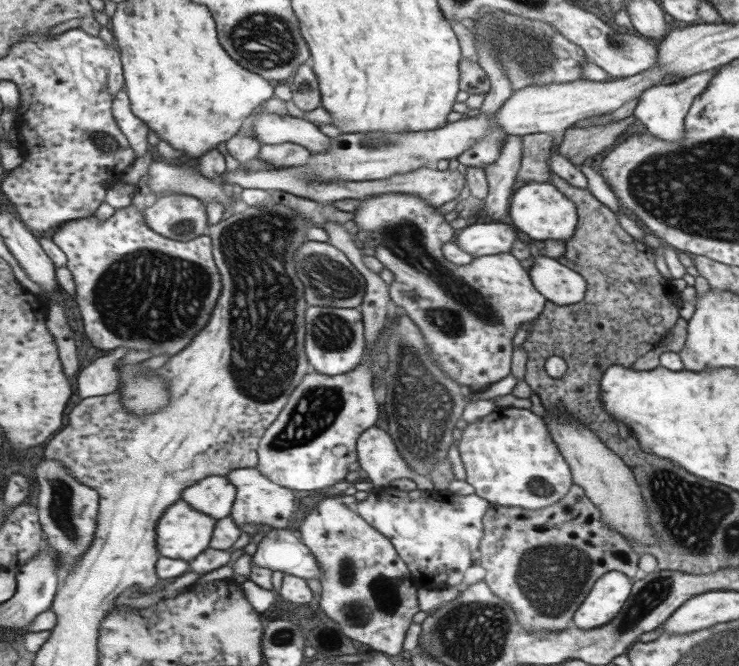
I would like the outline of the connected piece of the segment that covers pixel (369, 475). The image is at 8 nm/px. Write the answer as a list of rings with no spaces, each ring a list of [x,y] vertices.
[[[366,428],[356,440],[356,460],[362,477],[372,482],[373,487],[384,487],[396,478],[409,478],[419,490],[431,490],[428,476],[417,474],[401,458],[396,444],[385,430]]]

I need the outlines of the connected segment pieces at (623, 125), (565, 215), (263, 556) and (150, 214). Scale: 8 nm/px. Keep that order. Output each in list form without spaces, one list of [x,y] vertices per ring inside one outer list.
[[[629,115],[627,118],[605,125],[577,128],[571,126],[565,129],[558,142],[556,152],[565,157],[572,165],[581,165],[594,154],[615,146],[619,138],[626,136],[627,126],[635,123],[636,118]]]
[[[527,182],[516,185],[510,196],[509,220],[527,241],[570,240],[578,224],[578,212],[575,204],[557,189],[551,182]]]
[[[297,527],[273,529],[266,533],[252,556],[253,565],[300,578],[319,580],[323,570],[318,560],[302,541]]]
[[[173,193],[169,196],[157,197],[157,201],[153,206],[149,206],[143,212],[148,225],[156,230],[159,234],[172,238],[181,242],[189,242],[194,238],[208,234],[209,218],[207,214],[207,204],[200,198]]]

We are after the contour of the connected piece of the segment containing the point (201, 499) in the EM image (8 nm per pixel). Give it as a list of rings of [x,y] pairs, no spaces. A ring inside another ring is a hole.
[[[215,475],[190,486],[182,494],[182,500],[186,500],[203,514],[221,520],[232,516],[237,496],[238,487],[229,478]]]

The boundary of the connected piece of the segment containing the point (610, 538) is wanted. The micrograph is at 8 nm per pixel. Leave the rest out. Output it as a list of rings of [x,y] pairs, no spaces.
[[[572,484],[569,492],[542,509],[527,510],[519,506],[489,504],[483,517],[483,540],[479,546],[477,565],[485,569],[482,582],[490,591],[505,601],[507,608],[526,630],[534,633],[550,633],[571,626],[575,610],[590,592],[591,586],[603,574],[619,572],[631,578],[637,572],[637,554],[625,544],[625,538],[617,530],[606,525],[598,507],[590,501],[581,486]]]

